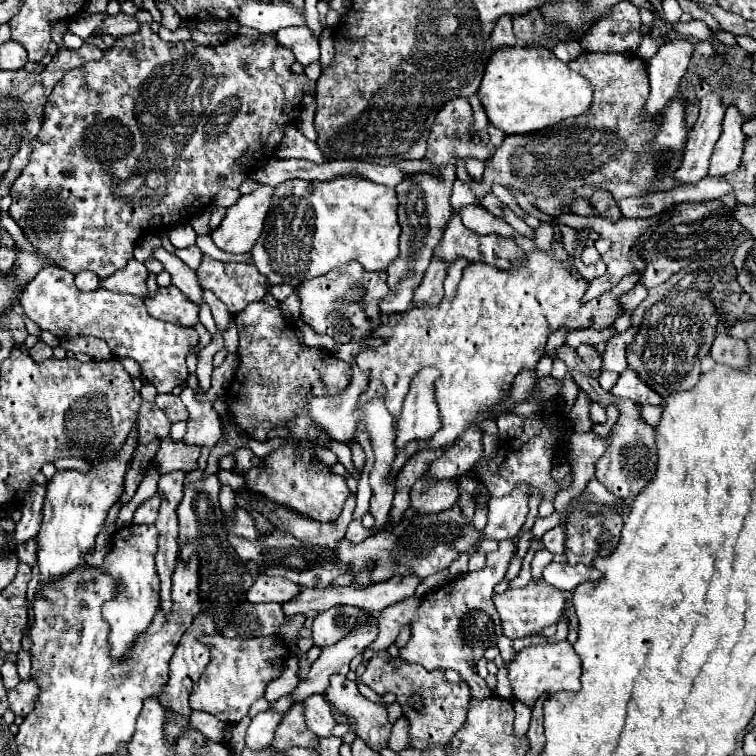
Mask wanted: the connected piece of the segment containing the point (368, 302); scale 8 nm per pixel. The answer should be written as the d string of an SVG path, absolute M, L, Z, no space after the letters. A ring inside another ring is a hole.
M352 261L340 269L332 269L324 277L302 281L296 289L300 299L302 321L322 335L352 335L352 339L364 337L368 331L380 325L378 301L388 293L384 271L366 271L360 263Z

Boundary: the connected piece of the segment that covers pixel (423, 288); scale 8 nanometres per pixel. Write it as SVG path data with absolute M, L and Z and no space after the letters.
M432 257L430 261L430 267L420 283L420 287L416 289L416 295L414 295L414 303L440 303L442 297L444 297L444 283L446 279L446 263L440 259L440 257Z

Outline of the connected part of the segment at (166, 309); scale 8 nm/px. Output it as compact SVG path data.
M174 285L160 287L158 293L144 299L144 303L148 313L160 321L176 323L182 327L194 327L198 323L200 307L188 301L188 297L184 297L184 293L180 293L180 289L176 289Z

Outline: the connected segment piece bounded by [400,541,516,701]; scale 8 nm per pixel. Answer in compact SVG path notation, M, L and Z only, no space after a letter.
M500 541L498 549L488 553L488 561L484 569L450 579L442 587L430 591L422 599L422 605L418 609L418 619L412 623L410 639L400 649L400 657L408 663L420 664L428 671L436 669L457 671L461 679L470 685L474 701L492 697L492 691L486 685L486 681L478 677L470 669L470 665L476 663L484 655L484 651L492 643L498 643L498 639L502 637L502 625L492 601L492 591L494 585L504 579L512 553L516 553L516 545L512 541Z

